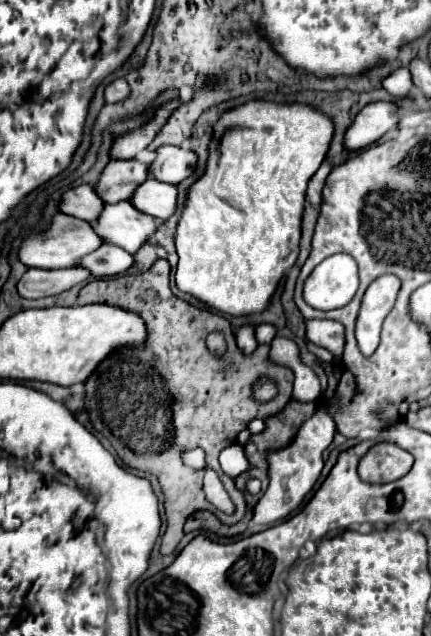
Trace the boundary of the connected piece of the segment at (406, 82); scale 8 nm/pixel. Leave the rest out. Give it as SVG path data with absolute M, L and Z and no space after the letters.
M402 67L402 69L394 71L390 77L386 77L382 85L384 85L384 89L386 89L392 97L400 97L400 99L408 97L408 93L410 93L412 87L414 87L412 77L410 77L410 71L408 71L406 67Z

